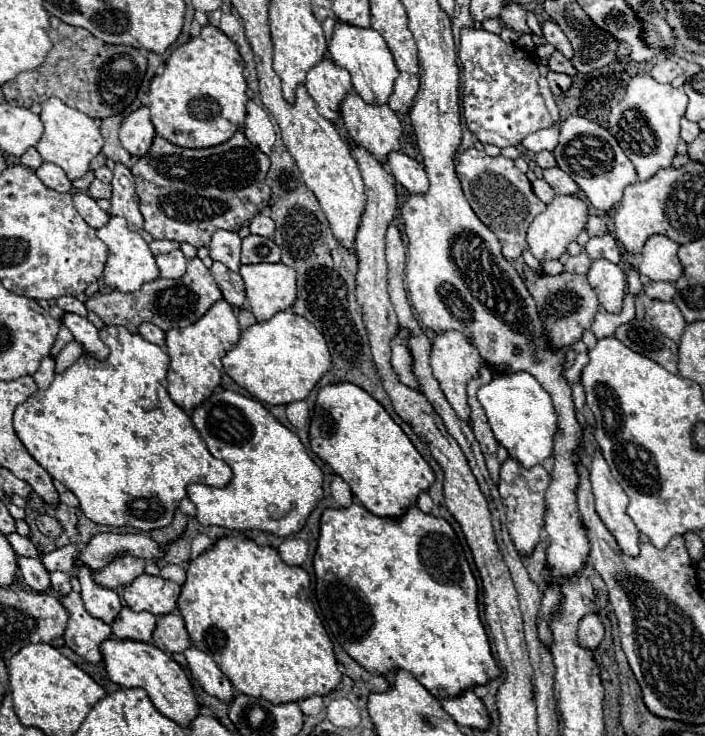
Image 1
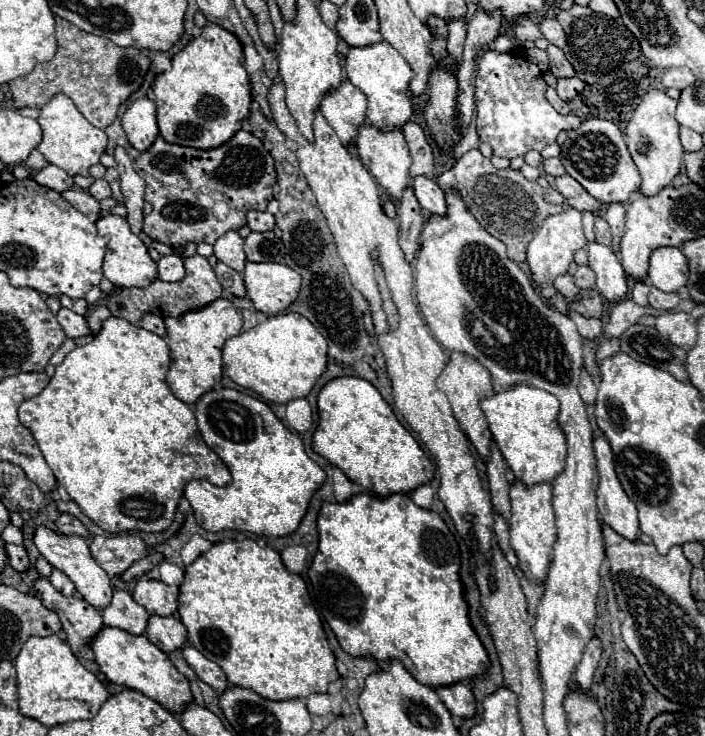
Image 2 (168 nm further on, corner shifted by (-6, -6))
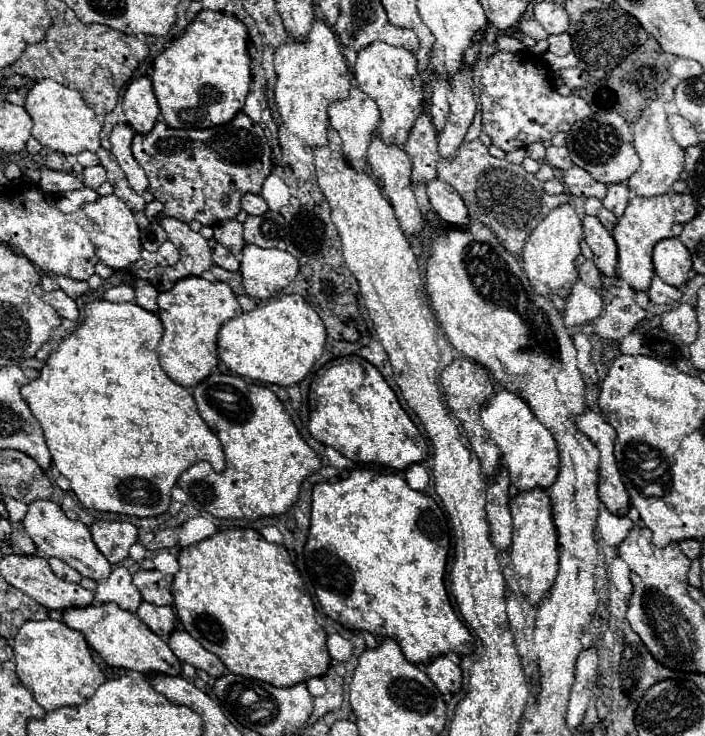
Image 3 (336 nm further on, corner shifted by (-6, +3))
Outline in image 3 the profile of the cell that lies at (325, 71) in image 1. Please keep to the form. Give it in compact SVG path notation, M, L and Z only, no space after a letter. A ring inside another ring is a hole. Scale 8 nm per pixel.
M351 85L347 97L337 99L327 109L329 123L343 141L343 151L355 169L363 169L371 131L377 127L377 103L373 97Z

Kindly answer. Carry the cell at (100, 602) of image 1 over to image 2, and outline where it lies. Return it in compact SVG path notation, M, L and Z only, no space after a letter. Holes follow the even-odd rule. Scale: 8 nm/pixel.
M37 526L35 528L35 534L33 534L33 544L37 546L37 550L41 552L41 556L57 570L61 570L63 574L67 574L71 578L71 582L77 586L77 590L83 594L83 598L93 604L95 608L103 610L109 600L111 600L111 594L113 594L113 588L111 588L111 580L109 576L105 574L105 570L93 560L91 552L89 552L89 546L87 546L87 540L83 540L81 536L67 536L67 534L61 534L61 532L55 532L47 526Z

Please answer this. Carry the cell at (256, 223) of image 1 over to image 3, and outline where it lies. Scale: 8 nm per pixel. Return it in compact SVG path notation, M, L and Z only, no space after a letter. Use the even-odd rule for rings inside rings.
M245 193L245 195L243 195L243 211L247 211L249 215L263 215L263 213L269 211L269 207L267 207L267 203L263 201L263 197Z

